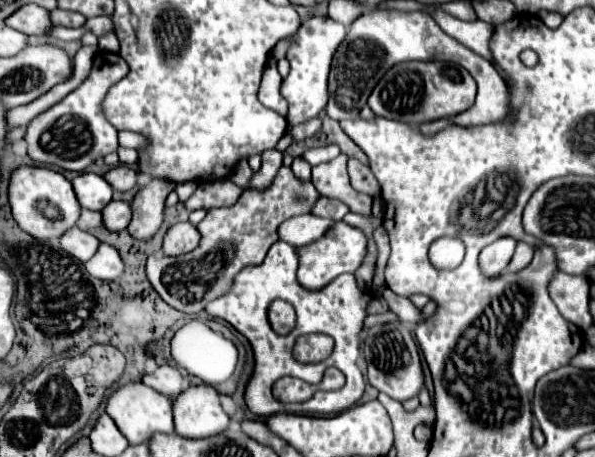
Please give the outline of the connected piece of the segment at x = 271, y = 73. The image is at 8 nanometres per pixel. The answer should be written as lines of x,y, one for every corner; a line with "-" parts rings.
271,58
265,66
265,72
263,72
263,80
261,80
261,88
259,88
259,100
267,108
285,116
287,114
287,102
279,94
279,86
281,86
281,74
277,70
277,60

